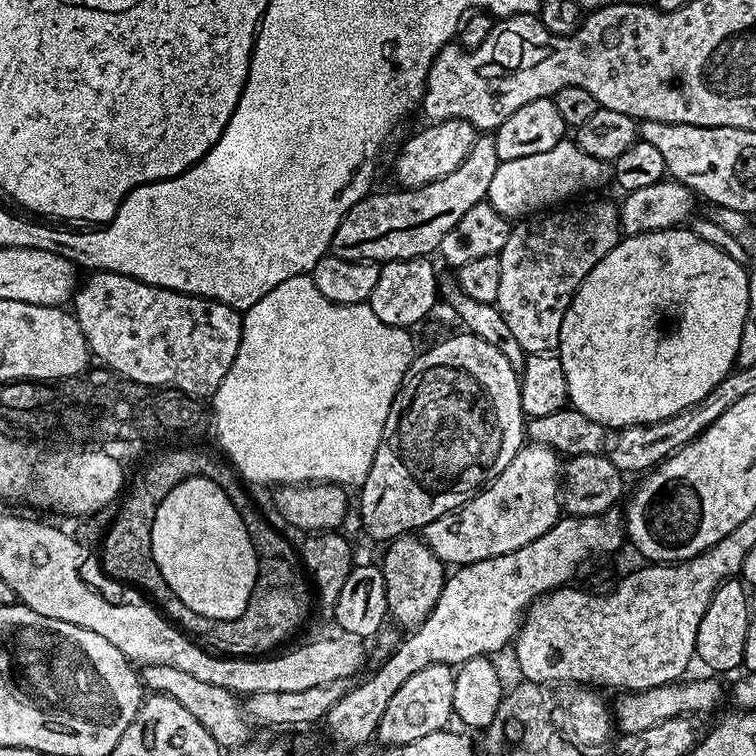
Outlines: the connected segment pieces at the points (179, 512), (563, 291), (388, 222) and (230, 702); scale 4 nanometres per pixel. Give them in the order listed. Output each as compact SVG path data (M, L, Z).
M191 476L180 480L158 506L154 514L152 531L152 553L154 562L158 562L160 579L165 580L178 598L194 614L202 614L215 620L233 620L246 610L256 586L258 575L258 554L250 542L248 525L238 514L234 502L210 478Z
M596 200L585 208L568 208L565 212L558 211L560 210L536 214L527 222L513 223L506 238L506 246L502 246L499 254L502 262L502 279L498 282L498 298L495 306L501 312L503 321L510 326L511 333L518 338L522 350L527 354L548 352L551 348L552 351L559 349L562 322L577 286L622 239L620 209L615 203L612 205L604 200Z
M477 135L474 150L466 154L466 162L446 178L438 178L421 188L405 188L396 192L376 192L364 196L338 222L330 245L331 255L347 260L405 260L427 257L439 249L442 237L458 223L458 218L478 202L486 199L494 170L500 164L496 137Z
M157 664L143 665L142 684L149 693L174 698L174 702L179 702L186 711L194 714L194 718L202 722L210 738L214 738L214 742L219 744L221 749L227 750L249 743L250 720L235 692L222 690L222 686L214 686L210 682L201 682L175 666L158 666Z

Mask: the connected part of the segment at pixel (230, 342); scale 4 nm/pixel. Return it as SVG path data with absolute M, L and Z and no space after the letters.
M96 270L91 273L92 276L88 281L81 283L77 287L74 297L74 315L76 321L80 324L82 334L88 343L88 351L93 357L96 356L101 360L101 365L107 366L117 376L123 376L125 380L133 384L150 384L153 386L167 386L169 388L178 388L188 396L197 398L211 398L218 390L222 378L226 377L227 371L234 362L234 358L238 354L238 346L240 345L240 335L244 329L242 316L239 311L225 304L219 304L217 300L205 300L202 296L188 296L185 292L175 292L169 288L159 288L153 284L147 284L141 280L135 280L133 276L123 276L117 272L106 272Z

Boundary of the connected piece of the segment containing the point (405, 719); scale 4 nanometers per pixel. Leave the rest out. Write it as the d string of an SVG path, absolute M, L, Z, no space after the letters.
M431 664L426 670L406 678L399 690L394 690L394 698L386 702L382 722L378 722L375 739L384 746L402 746L414 742L417 738L426 738L426 734L447 729L448 720L453 719L455 671L446 664Z

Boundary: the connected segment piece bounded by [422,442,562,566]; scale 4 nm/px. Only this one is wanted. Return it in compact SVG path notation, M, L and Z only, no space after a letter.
M525 443L491 484L485 484L460 508L434 518L423 528L424 545L445 566L459 566L510 554L534 542L534 538L542 538L562 516L561 476L562 460L557 452L541 444Z

